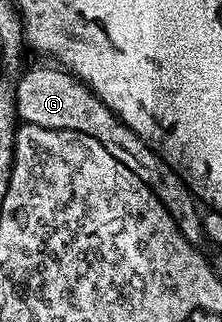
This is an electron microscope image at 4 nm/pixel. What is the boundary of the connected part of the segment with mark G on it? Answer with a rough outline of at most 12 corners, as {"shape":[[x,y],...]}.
{"shape":[[68,70],[16,79],[27,126],[101,139],[165,199],[189,242],[202,211],[172,165]]}

